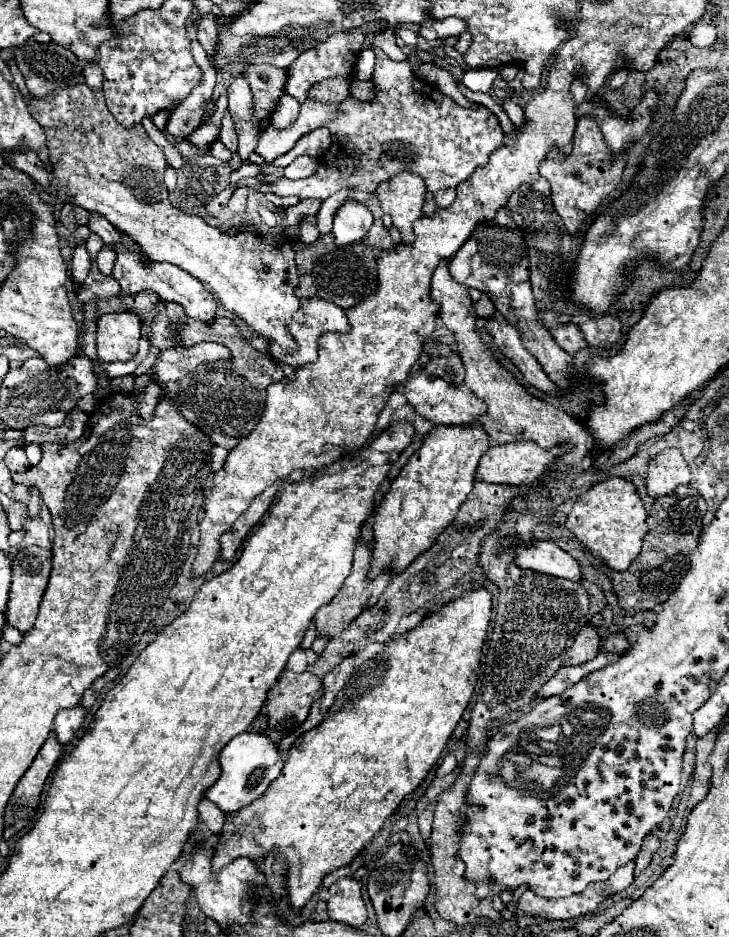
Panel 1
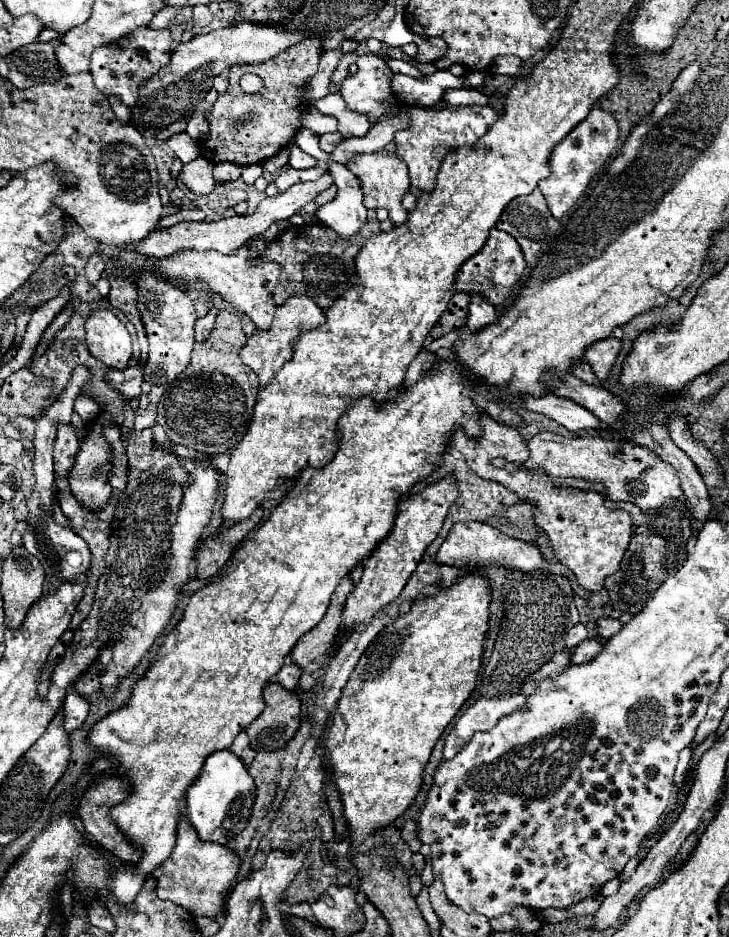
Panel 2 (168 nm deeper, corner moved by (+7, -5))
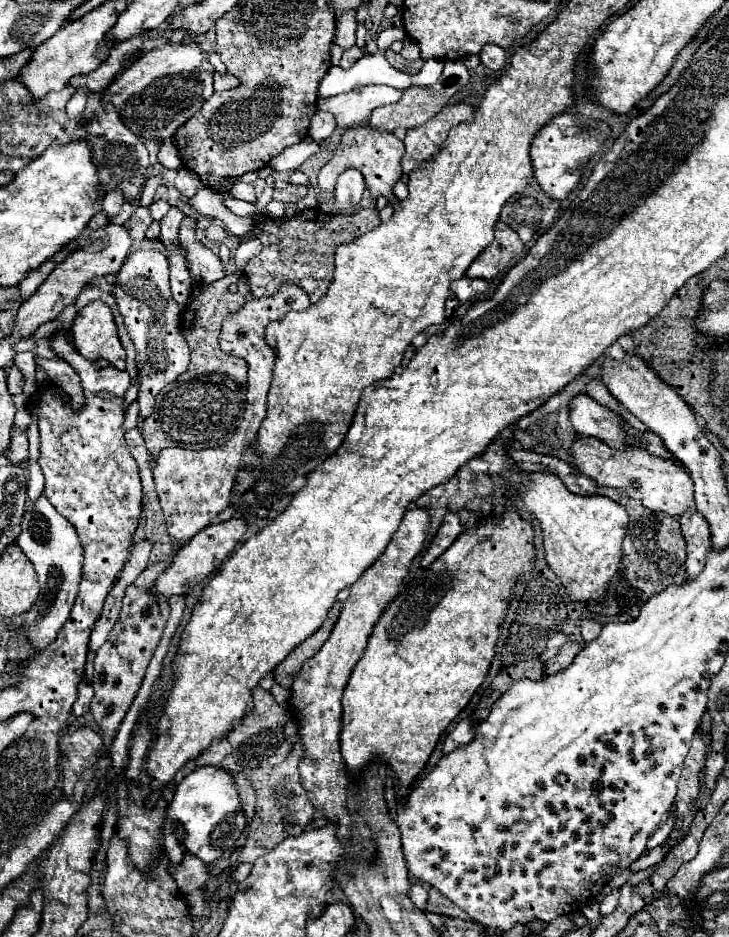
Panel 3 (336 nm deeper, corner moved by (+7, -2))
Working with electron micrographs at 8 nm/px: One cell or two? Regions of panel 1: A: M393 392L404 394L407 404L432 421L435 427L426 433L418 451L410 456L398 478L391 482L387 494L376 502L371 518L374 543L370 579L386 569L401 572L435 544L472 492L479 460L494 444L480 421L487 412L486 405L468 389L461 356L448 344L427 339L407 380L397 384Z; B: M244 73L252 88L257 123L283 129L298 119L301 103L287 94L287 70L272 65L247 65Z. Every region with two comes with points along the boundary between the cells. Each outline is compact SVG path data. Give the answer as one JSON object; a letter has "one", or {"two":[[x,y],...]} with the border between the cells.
{"A":{"two":[[480,421],[472,422],[469,425],[435,425]]},"B":{"two":[[285,90],[279,96],[275,108],[271,112],[269,124]]}}

